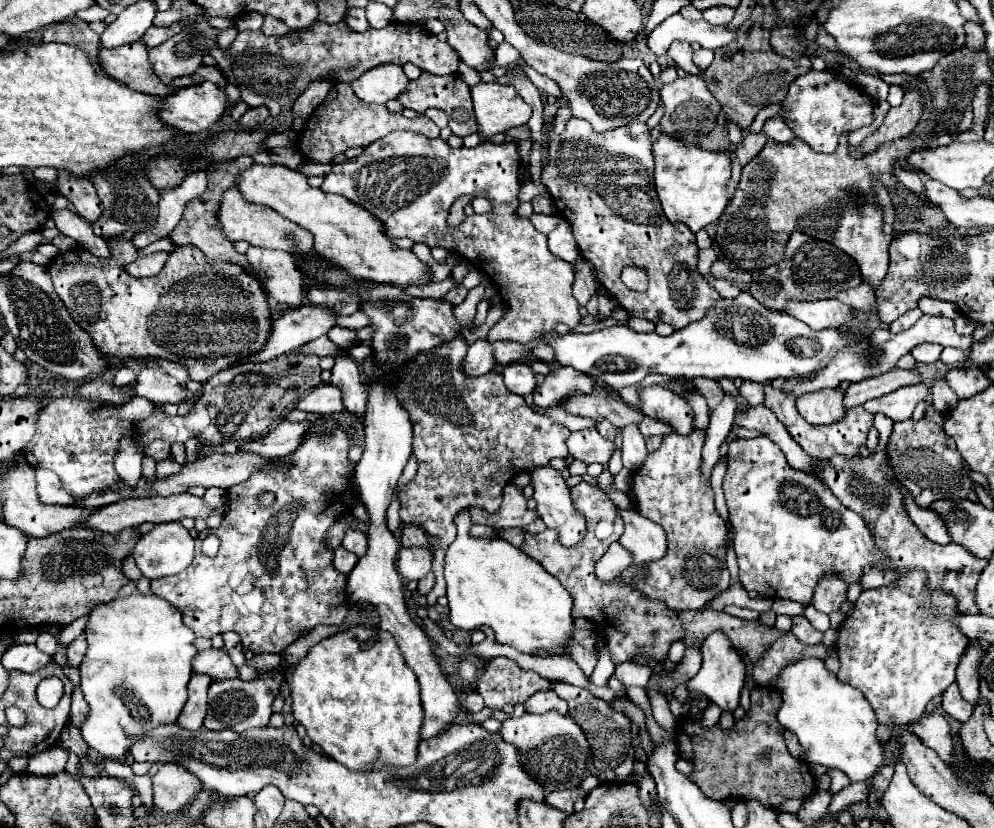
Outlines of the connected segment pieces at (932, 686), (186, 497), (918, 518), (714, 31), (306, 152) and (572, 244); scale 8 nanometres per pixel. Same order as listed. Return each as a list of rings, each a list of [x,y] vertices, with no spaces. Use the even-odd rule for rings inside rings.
[[[906,572],[896,584],[888,588],[864,590],[855,602],[853,613],[841,624],[841,644],[836,644],[840,656],[838,680],[860,688],[878,718],[878,740],[888,742],[896,728],[918,722],[926,704],[942,694],[956,678],[956,666],[968,646],[968,638],[954,628],[954,598],[946,592],[930,592],[926,588],[924,572]],[[900,586],[900,592],[892,592]]]
[[[176,494],[176,496],[166,496],[166,498],[130,498],[130,500],[120,500],[114,504],[108,504],[104,508],[98,508],[98,512],[92,512],[92,516],[88,520],[84,520],[84,528],[92,528],[92,530],[102,530],[102,532],[120,532],[124,528],[132,528],[132,526],[140,526],[144,522],[174,522],[180,518],[208,518],[214,510],[208,508],[202,498],[196,498],[192,494]]]
[[[902,488],[904,492],[904,502],[906,502],[906,510],[910,514],[910,520],[920,528],[920,532],[932,540],[932,542],[938,542],[938,544],[948,544],[950,542],[950,536],[944,528],[944,522],[938,514],[934,514],[932,510],[924,510],[924,508],[918,508],[912,500],[912,496],[908,496],[908,492]]]
[[[674,14],[652,30],[648,36],[648,46],[656,56],[662,56],[674,40],[698,42],[702,48],[714,50],[734,42],[734,38],[736,30],[730,30],[728,26],[712,26],[706,20],[684,20],[680,14]]]
[[[336,84],[326,100],[314,110],[314,114],[310,116],[304,132],[298,136],[298,150],[300,154],[310,160],[310,162],[318,162],[318,164],[330,164],[338,154],[346,152],[352,146],[370,146],[372,142],[384,138],[386,134],[394,132],[394,130],[410,130],[410,132],[428,132],[430,136],[440,136],[440,128],[434,126],[432,130],[432,122],[424,116],[418,120],[408,120],[402,114],[394,114],[390,112],[384,104],[366,104],[362,100],[358,100],[358,96],[354,94],[350,84]]]
[[[556,214],[556,218],[558,218],[558,226],[548,234],[548,248],[550,248],[550,244],[554,244],[554,248],[550,248],[550,252],[562,260],[574,264],[578,260],[580,252],[578,252],[576,240],[574,240],[572,228],[562,214]]]

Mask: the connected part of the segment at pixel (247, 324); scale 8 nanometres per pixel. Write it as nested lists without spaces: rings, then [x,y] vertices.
[[[110,236],[110,238],[106,238],[106,242],[108,242],[108,248],[110,248],[110,258],[108,258],[106,262],[100,260],[100,258],[96,258],[96,256],[92,256],[92,258],[88,260],[88,258],[84,258],[84,254],[88,254],[88,252],[82,250],[82,248],[78,248],[78,250],[76,250],[76,258],[74,258],[72,262],[62,262],[62,260],[58,262],[58,260],[52,260],[52,262],[46,266],[48,274],[52,276],[54,288],[56,288],[58,296],[60,296],[60,300],[64,302],[64,306],[68,308],[72,320],[74,320],[82,330],[86,330],[86,332],[90,334],[90,338],[92,338],[92,342],[94,342],[94,346],[98,348],[100,354],[104,354],[104,356],[118,356],[118,360],[164,358],[164,360],[170,360],[170,362],[182,364],[182,366],[190,372],[190,378],[192,378],[192,380],[196,380],[196,382],[206,382],[214,372],[226,368],[226,366],[232,364],[232,362],[244,360],[246,356],[250,356],[250,352],[256,352],[258,348],[262,348],[262,344],[266,344],[266,336],[268,336],[268,332],[270,332],[270,320],[272,320],[270,308],[268,308],[268,304],[266,304],[266,294],[264,294],[262,286],[258,284],[258,280],[254,278],[254,274],[250,274],[248,270],[244,270],[240,264],[206,258],[206,254],[202,254],[202,250],[198,250],[198,248],[194,248],[194,246],[178,246],[178,248],[170,254],[166,266],[162,268],[162,272],[160,272],[158,276],[134,278],[134,276],[130,276],[130,274],[124,270],[124,266],[130,264],[130,262],[138,256],[138,248],[134,246],[134,242],[132,242],[132,240],[126,240],[124,236]]]

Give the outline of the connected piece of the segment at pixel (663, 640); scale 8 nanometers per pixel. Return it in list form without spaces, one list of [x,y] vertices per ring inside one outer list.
[[[580,482],[572,488],[572,502],[578,514],[584,516],[586,520],[586,536],[584,540],[574,546],[574,548],[564,548],[558,540],[558,532],[552,528],[540,532],[540,534],[526,534],[522,542],[522,550],[538,560],[552,576],[556,576],[570,592],[574,598],[574,608],[572,608],[572,618],[586,618],[600,626],[602,638],[606,638],[606,646],[610,650],[610,658],[614,664],[632,660],[638,654],[650,656],[654,662],[662,662],[666,658],[666,652],[672,642],[682,640],[686,648],[698,650],[702,642],[706,640],[708,634],[720,630],[724,632],[732,646],[738,650],[744,650],[750,662],[756,662],[762,658],[762,652],[782,636],[776,628],[764,626],[754,620],[740,620],[736,616],[730,616],[726,612],[716,612],[716,610],[690,610],[690,611],[671,611],[666,608],[664,602],[660,600],[650,600],[644,596],[638,588],[634,588],[634,572],[636,574],[646,574],[646,568],[640,566],[630,566],[626,568],[616,580],[604,582],[594,574],[596,562],[604,556],[608,546],[619,540],[624,532],[624,522],[618,512],[618,506],[598,488],[588,482]]]

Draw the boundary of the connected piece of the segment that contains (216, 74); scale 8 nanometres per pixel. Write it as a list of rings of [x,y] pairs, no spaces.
[[[200,66],[194,74],[190,76],[182,76],[178,80],[174,80],[174,86],[180,88],[180,86],[192,86],[192,84],[198,84],[198,82],[204,82],[204,80],[210,80],[214,82],[216,86],[220,86],[222,90],[226,88],[226,80],[224,76],[220,74],[220,70],[216,66]]]

